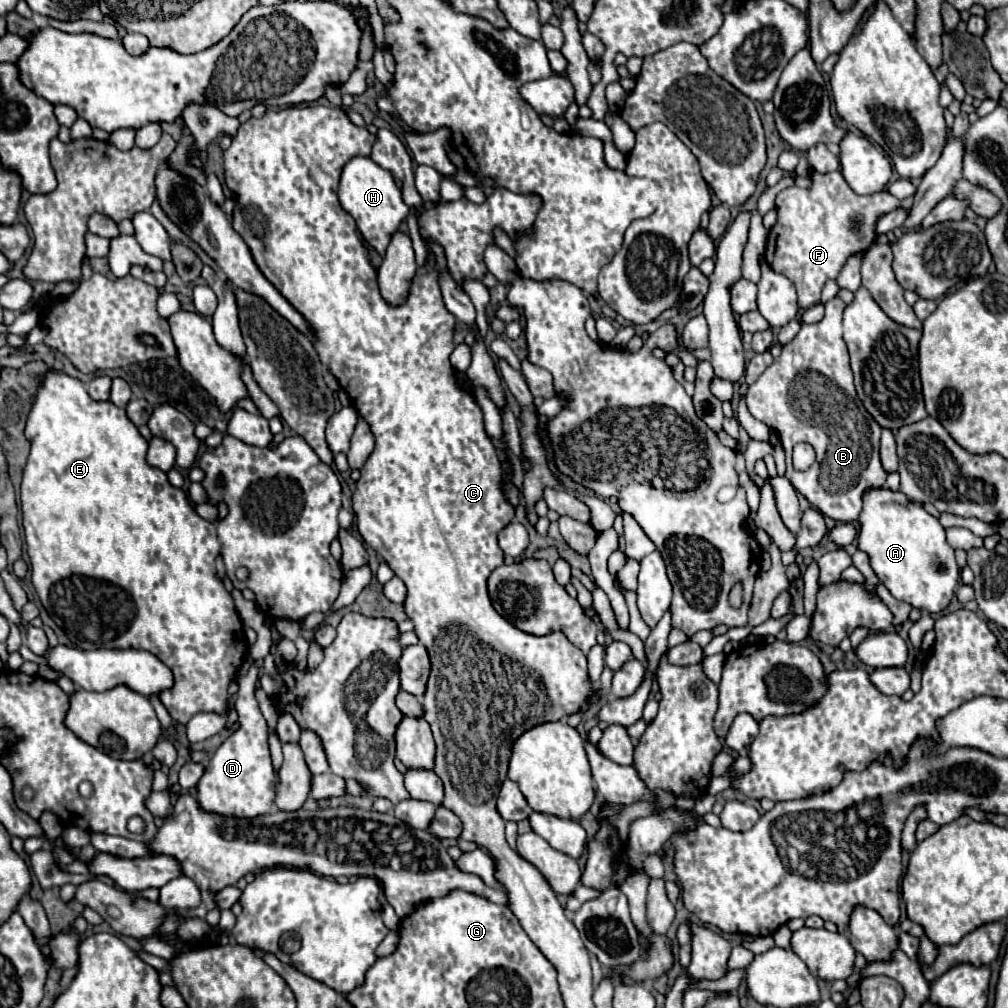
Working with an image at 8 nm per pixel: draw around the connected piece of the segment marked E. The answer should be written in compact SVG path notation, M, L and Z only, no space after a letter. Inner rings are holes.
M50 369L40 375L40 383L36 393L32 395L32 409L26 419L24 429L26 439L30 441L30 455L24 467L22 475L22 487L20 487L20 501L22 501L22 525L26 533L26 545L28 545L28 557L32 563L32 583L36 587L36 593L46 607L48 615L60 625L68 639L80 647L80 649L144 649L154 653L164 665L168 665L174 673L174 687L160 695L160 701L168 709L174 721L188 723L188 719L200 711L204 713L222 713L226 707L226 695L228 695L228 683L236 675L238 667L244 661L246 655L246 639L244 633L240 633L242 621L236 613L232 595L224 589L222 581L216 577L214 571L214 559L220 555L220 541L216 535L216 525L204 521L194 513L194 507L190 507L190 501L182 489L176 489L168 483L168 477L164 471L154 469L146 463L146 451L148 441L140 435L136 425L128 419L126 411L112 401L94 401L84 383L64 371Z

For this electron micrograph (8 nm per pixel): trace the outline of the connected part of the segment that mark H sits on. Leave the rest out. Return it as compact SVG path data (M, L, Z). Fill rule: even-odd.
M354 157L346 163L340 177L338 197L340 205L354 217L364 241L378 253L386 251L392 233L400 227L402 219L412 213L412 207L402 199L402 191L396 185L394 175L388 169L382 169L370 157Z

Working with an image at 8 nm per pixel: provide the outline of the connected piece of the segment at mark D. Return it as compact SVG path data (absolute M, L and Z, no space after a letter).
M252 667L248 675L244 675L238 685L238 729L216 749L210 757L206 771L198 783L198 803L206 811L214 811L220 815L236 815L236 817L256 817L272 811L274 801L274 765L268 749L268 733L266 721L258 709L254 699L254 687L258 681L258 669Z

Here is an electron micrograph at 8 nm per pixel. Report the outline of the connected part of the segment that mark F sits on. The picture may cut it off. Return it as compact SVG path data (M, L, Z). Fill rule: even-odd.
M810 169L808 189L792 185L776 195L778 221L768 233L764 257L776 273L786 275L794 283L800 309L808 309L820 303L820 291L826 279L838 277L846 257L872 245L876 237L876 221L898 207L900 201L888 191L862 197L848 187L840 171L822 175Z

